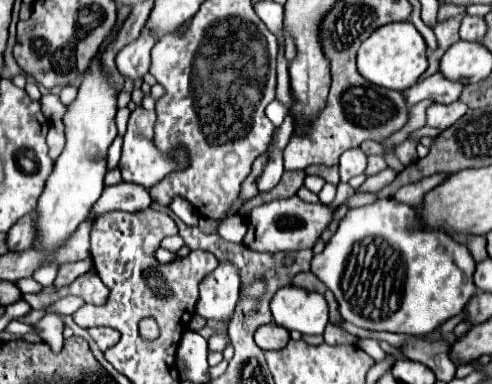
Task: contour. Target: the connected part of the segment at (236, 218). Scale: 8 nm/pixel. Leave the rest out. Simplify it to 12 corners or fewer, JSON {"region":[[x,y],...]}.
{"region":[[238,214],[222,220],[218,234],[241,243],[247,225]]}

